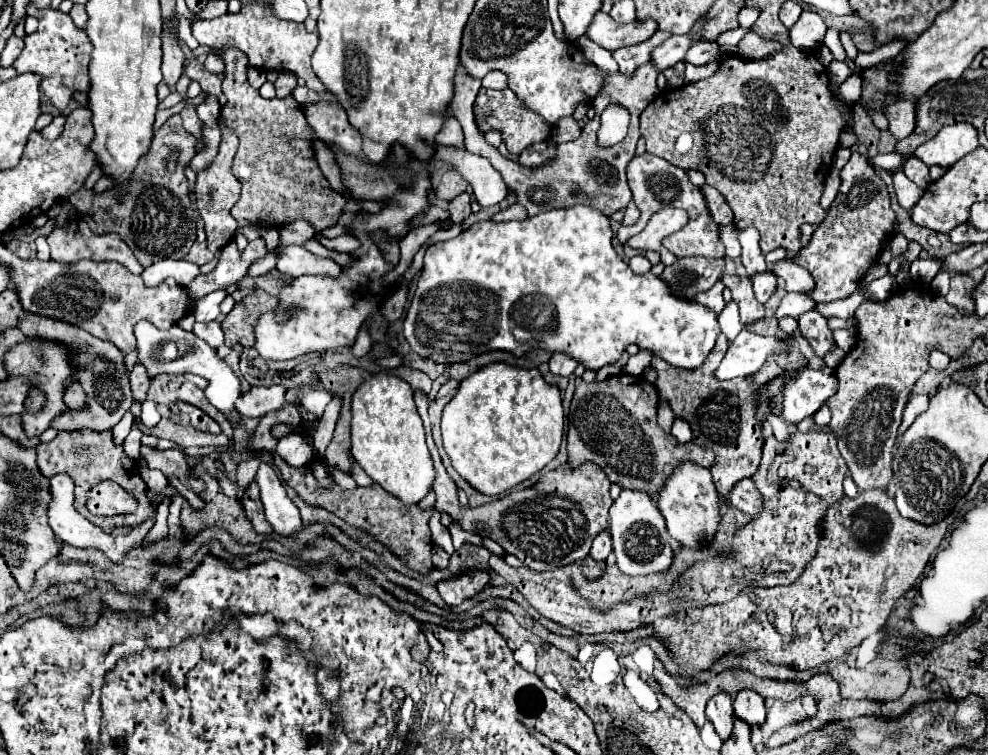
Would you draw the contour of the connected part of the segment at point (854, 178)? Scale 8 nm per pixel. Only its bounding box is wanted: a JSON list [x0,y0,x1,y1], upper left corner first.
[792,154,896,302]

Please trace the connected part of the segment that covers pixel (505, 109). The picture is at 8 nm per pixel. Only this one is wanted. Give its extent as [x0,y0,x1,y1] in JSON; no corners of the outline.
[474,88,552,154]

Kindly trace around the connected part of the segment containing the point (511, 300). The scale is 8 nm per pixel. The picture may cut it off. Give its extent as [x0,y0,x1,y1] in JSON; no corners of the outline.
[404,206,720,370]

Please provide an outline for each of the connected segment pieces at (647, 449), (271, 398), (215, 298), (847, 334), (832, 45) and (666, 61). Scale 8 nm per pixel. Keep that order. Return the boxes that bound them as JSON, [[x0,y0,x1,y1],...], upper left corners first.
[[568,374,714,496],[236,386,288,418],[192,290,226,322],[834,328,856,352],[823,28,847,61],[652,32,694,70]]

